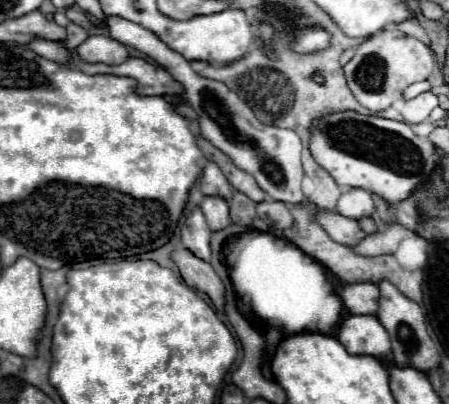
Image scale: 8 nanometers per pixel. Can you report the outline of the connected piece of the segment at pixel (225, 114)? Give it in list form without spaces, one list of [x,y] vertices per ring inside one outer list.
[[[106,17],[104,21],[108,25],[112,39],[146,53],[156,63],[160,63],[176,81],[180,81],[184,85],[184,89],[186,89],[184,99],[200,115],[198,121],[200,121],[202,137],[206,137],[214,147],[224,151],[236,167],[250,173],[256,179],[258,187],[272,197],[272,201],[282,201],[282,203],[290,203],[290,205],[298,205],[298,203],[306,201],[302,187],[300,187],[302,177],[304,177],[302,161],[300,161],[302,141],[294,131],[262,123],[254,115],[254,111],[234,91],[230,91],[220,81],[212,81],[212,79],[198,75],[180,53],[174,53],[172,49],[168,49],[148,29],[142,29],[140,25],[120,19],[120,17]]]

